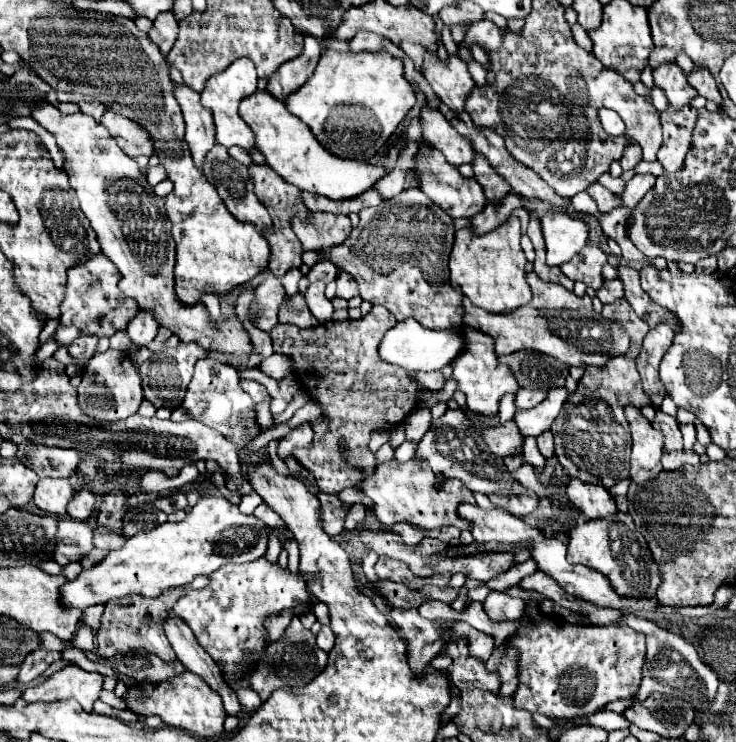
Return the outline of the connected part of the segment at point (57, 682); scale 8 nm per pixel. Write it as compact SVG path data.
M71 665L57 671L53 677L27 687L23 699L51 703L51 701L73 697L87 713L91 713L93 703L99 699L101 689L103 689L103 675L87 673L81 667Z

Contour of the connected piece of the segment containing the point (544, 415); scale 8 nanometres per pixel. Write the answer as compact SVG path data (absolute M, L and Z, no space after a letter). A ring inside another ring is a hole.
M551 389L547 399L541 401L537 407L533 409L525 409L525 411L517 411L515 415L515 423L519 427L519 431L525 437L537 437L543 431L551 429L551 423L555 421L555 417L559 415L565 399L567 399L567 389Z

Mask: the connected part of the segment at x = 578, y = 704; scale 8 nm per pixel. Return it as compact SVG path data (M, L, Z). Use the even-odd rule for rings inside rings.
M537 601L527 603L527 613L533 617L533 625L521 627L519 633L509 639L509 645L519 649L519 681L521 681L521 685L515 693L515 707L517 709L525 709L525 711L531 711L531 713L543 713L547 717L557 717L557 719L579 719L583 715L593 715L593 713L601 711L607 703L611 703L615 699L625 699L625 697L629 697L637 691L637 687L641 683L641 667L643 667L643 661L645 661L645 635L643 633L637 633L631 627L619 625L619 623L613 623L613 625L573 625L573 623L563 621L561 617L547 619L539 613Z

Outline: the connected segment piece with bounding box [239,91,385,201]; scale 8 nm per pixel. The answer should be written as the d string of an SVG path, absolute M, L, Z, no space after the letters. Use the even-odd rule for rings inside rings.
M255 91L251 97L245 97L239 105L239 113L255 133L257 149L267 157L267 165L301 191L317 193L333 201L355 199L385 175L385 167L381 163L339 159L331 155L325 147L321 147L311 129L307 129L301 119L291 115L287 107L273 99L267 91Z

